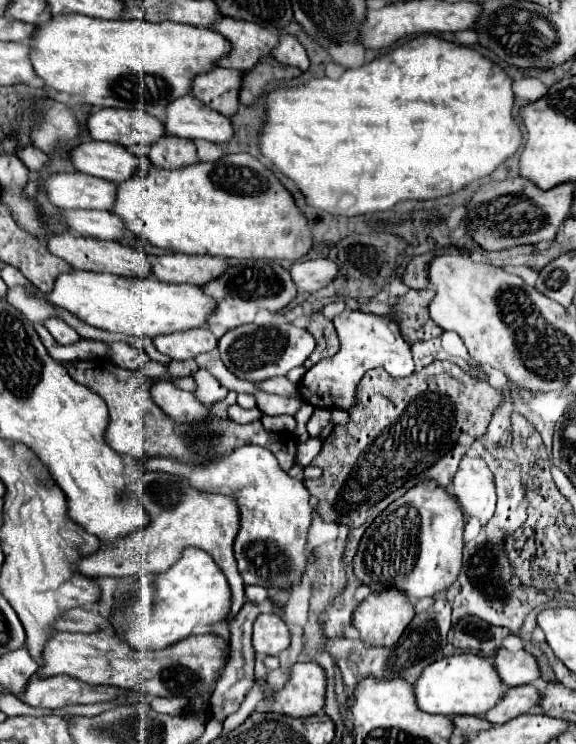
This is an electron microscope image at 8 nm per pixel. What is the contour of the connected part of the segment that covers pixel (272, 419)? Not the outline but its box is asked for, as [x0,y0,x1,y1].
[261,415,296,432]

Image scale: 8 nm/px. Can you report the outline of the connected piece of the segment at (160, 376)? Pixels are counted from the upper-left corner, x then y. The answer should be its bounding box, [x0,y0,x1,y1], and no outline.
[137,362,173,382]

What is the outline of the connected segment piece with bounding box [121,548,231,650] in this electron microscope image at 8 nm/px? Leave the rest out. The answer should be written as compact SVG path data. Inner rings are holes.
M187 548L177 564L163 574L155 576L155 600L149 610L149 622L135 620L137 616L137 600L129 600L129 622L121 624L125 640L135 650L161 650L169 648L177 640L183 640L193 634L197 626L211 626L227 618L231 608L231 588L225 580L221 568L215 560L199 548Z

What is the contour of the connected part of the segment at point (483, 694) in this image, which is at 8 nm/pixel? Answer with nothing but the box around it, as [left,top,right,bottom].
[415,652,507,716]

